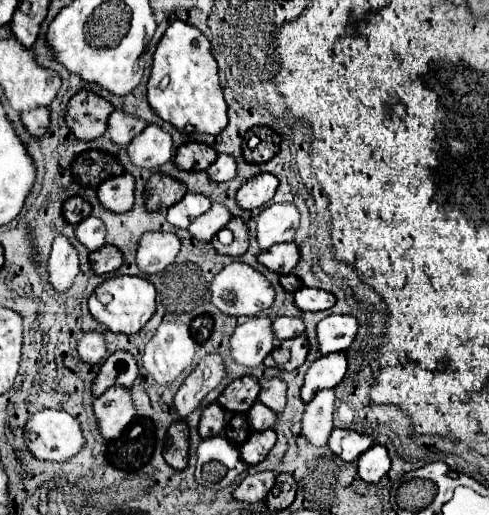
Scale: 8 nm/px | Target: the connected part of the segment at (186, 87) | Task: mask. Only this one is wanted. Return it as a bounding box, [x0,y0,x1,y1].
[148,20,228,134]

